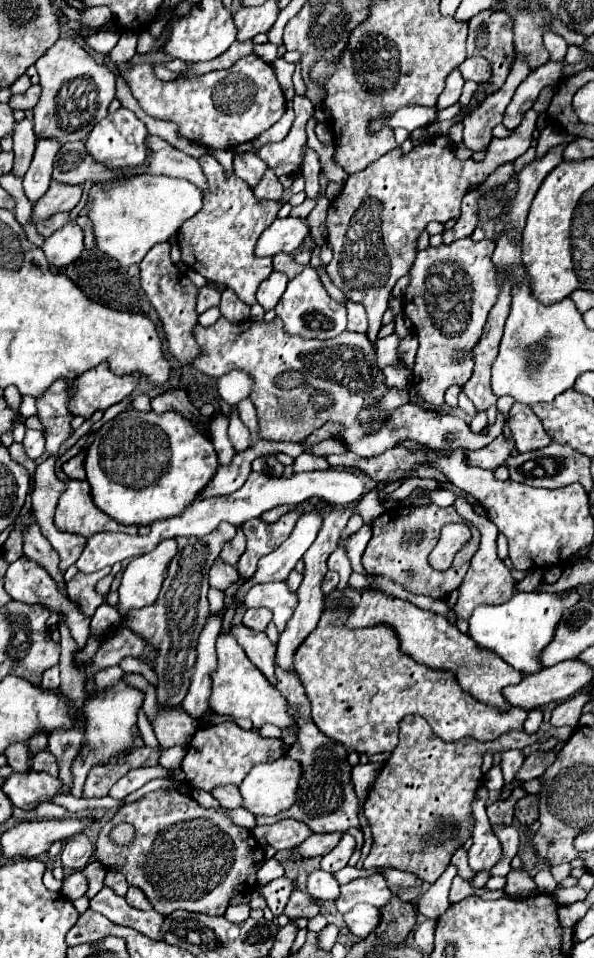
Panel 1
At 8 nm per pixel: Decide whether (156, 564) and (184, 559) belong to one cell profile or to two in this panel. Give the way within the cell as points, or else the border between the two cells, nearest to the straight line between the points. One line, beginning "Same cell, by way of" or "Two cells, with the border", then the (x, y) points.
Two cells, with the border (127, 616), (129, 612), (146, 608), (157, 601), (163, 582), (169, 574), (169, 566), (178, 550), (176, 539)

